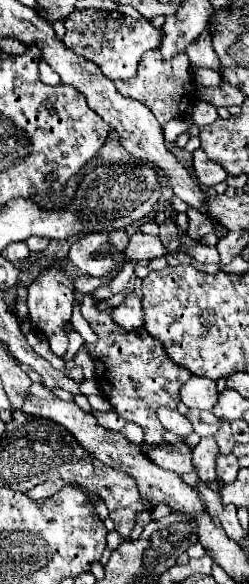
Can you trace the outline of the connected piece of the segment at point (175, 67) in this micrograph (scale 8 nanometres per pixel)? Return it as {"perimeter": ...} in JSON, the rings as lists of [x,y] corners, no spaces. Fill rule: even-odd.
{"perimeter":[[[155,48],[155,50],[145,52],[145,56],[139,62],[137,74],[133,78],[129,78],[129,80],[115,80],[115,86],[117,86],[119,94],[143,102],[155,114],[159,124],[163,126],[171,118],[185,116],[189,104],[195,98],[195,86],[193,86],[193,78],[191,78],[189,70],[191,70],[191,62],[189,62],[185,52],[179,52],[177,56],[165,60],[161,56],[159,48]]]}

